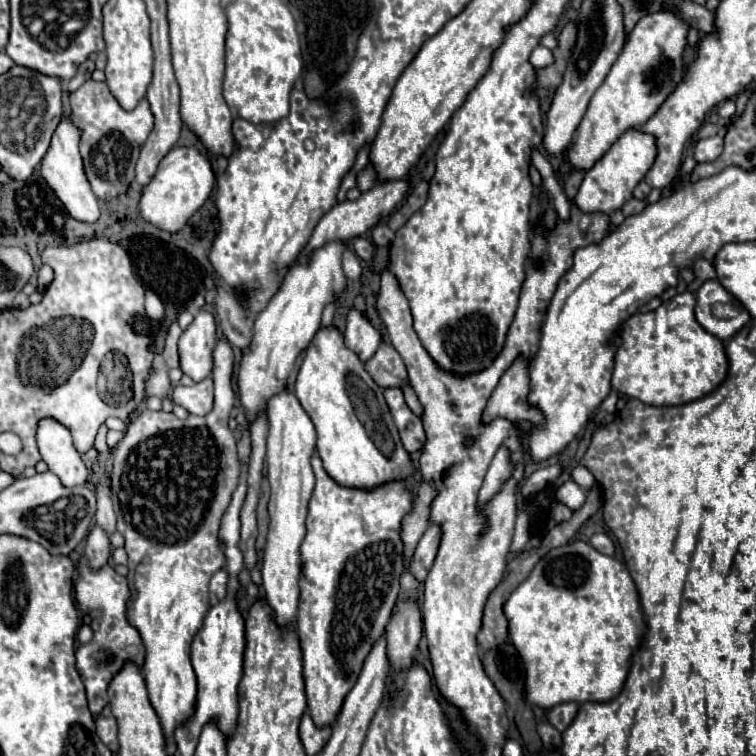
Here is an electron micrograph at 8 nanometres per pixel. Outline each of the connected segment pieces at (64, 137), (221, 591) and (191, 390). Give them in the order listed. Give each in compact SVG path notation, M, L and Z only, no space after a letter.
M65 119L65 121L59 123L59 127L53 133L51 147L45 153L45 157L43 157L41 175L47 181L47 185L53 189L53 193L59 197L59 201L63 203L63 207L67 209L67 213L75 221L97 223L97 219L101 215L99 213L99 201L93 195L93 191L89 187L89 181L85 177L85 171L83 171L83 161L81 161L81 155L79 155L79 133L81 131L69 119Z
M225 569L217 571L211 577L211 589L209 589L209 603L217 605L221 599L225 599L227 595L227 581L229 581L229 573Z
M203 379L193 387L177 385L171 393L171 401L185 407L191 415L207 415L213 407L213 379Z

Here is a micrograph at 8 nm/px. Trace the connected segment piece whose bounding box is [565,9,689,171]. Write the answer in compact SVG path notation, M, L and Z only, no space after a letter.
M657 11L645 15L629 35L619 59L613 63L603 85L595 91L585 117L565 155L573 167L589 171L607 149L629 129L641 127L669 97L683 77L683 49L687 45L689 25L673 11Z

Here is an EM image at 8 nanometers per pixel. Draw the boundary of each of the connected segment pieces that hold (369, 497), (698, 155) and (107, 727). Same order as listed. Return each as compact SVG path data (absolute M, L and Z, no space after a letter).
M317 453L311 457L311 465L317 481L307 511L307 535L300 547L302 570L297 635L303 655L307 709L317 727L323 727L335 721L345 695L361 673L365 657L373 649L373 643L381 639L389 621L399 593L399 577L403 573L403 541L399 529L403 515L411 511L413 495L405 489L403 481L385 483L373 491L341 487L325 473Z
M719 135L701 139L701 141L695 145L695 149L693 149L693 157L695 157L697 163L715 161L721 153L723 153L723 139L721 139Z
M97 717L97 735L99 739L111 749L117 751L119 743L117 743L117 721L115 717Z

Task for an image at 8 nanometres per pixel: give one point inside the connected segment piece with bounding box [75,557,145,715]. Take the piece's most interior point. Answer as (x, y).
(102, 594)

